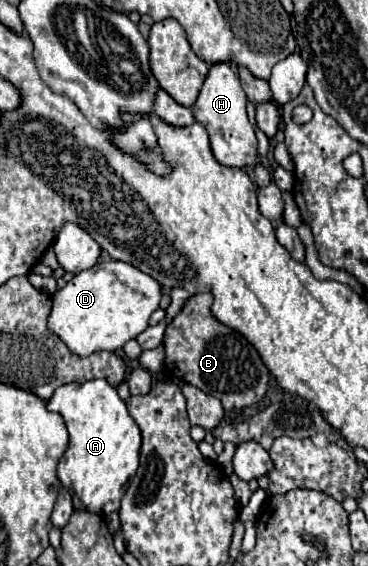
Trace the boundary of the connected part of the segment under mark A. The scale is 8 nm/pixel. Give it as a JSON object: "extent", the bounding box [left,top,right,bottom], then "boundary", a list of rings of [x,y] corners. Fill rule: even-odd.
{"extent":[46,379,142,515],"boundary":[[[92,379],[58,387],[52,399],[46,401],[46,409],[60,413],[70,433],[70,445],[58,463],[58,479],[70,491],[74,507],[100,515],[118,511],[124,491],[138,469],[142,447],[140,429],[130,417],[126,401],[106,379]]]}

